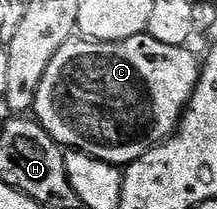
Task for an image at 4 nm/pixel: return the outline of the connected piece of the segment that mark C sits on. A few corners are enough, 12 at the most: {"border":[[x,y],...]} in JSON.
{"border":[[146,33],[76,37],[33,115],[116,165],[168,139],[200,60]]}

